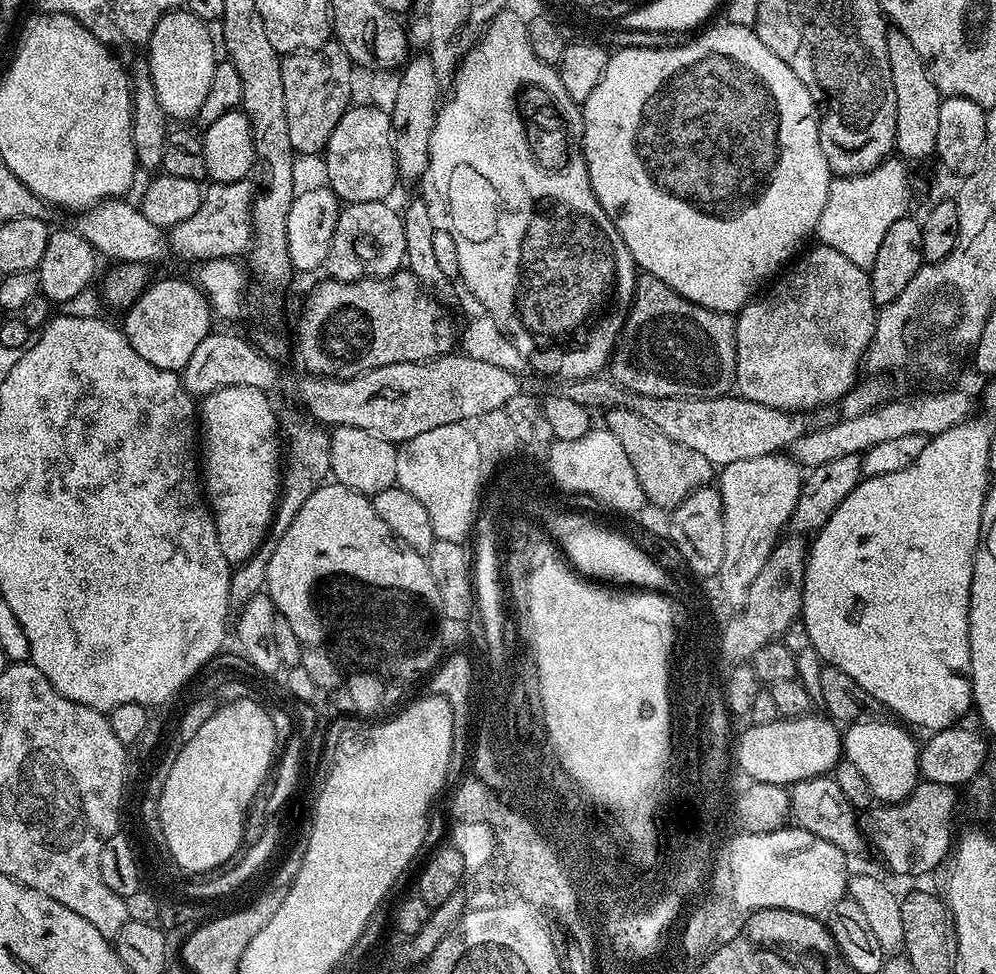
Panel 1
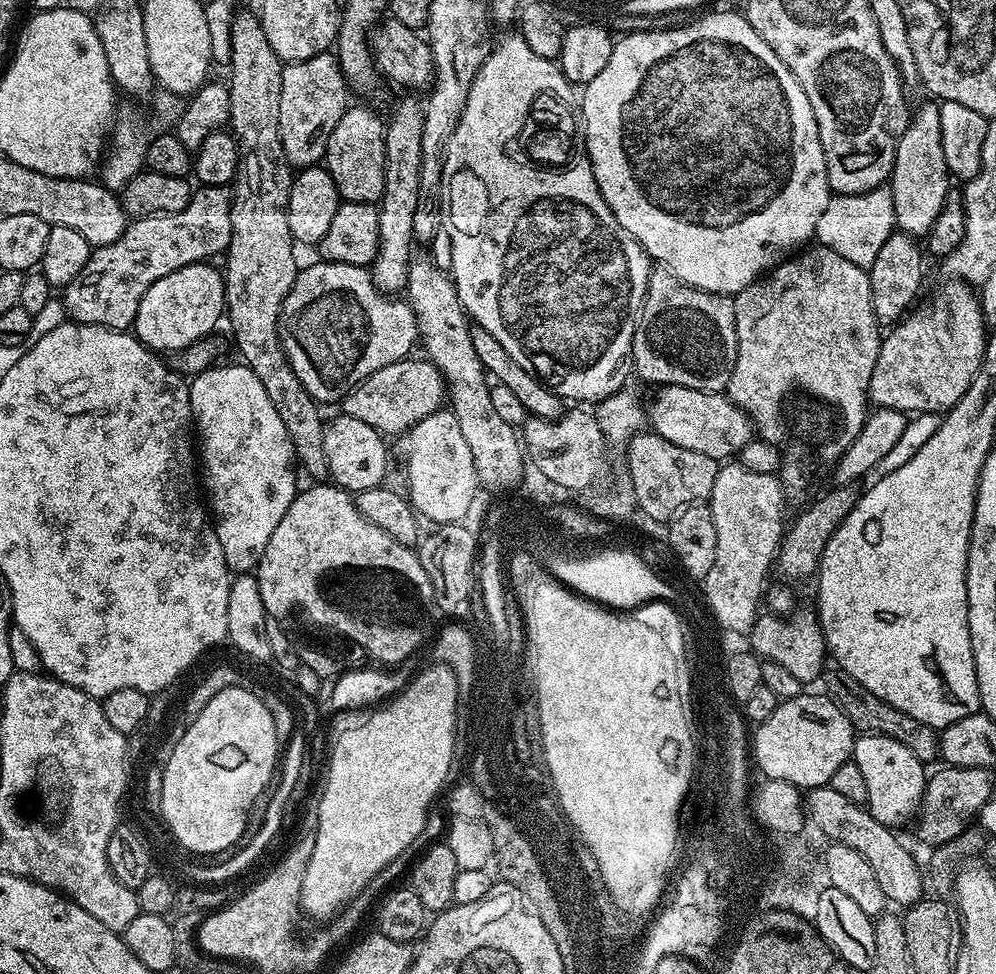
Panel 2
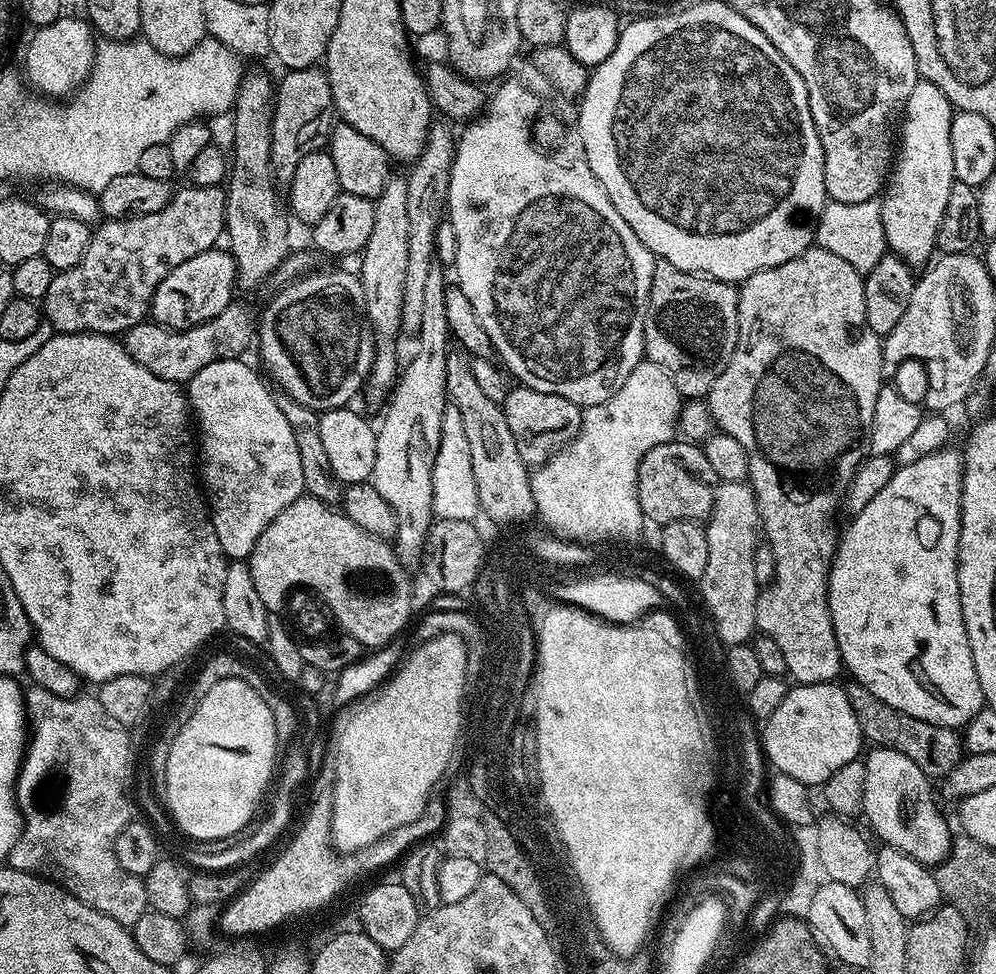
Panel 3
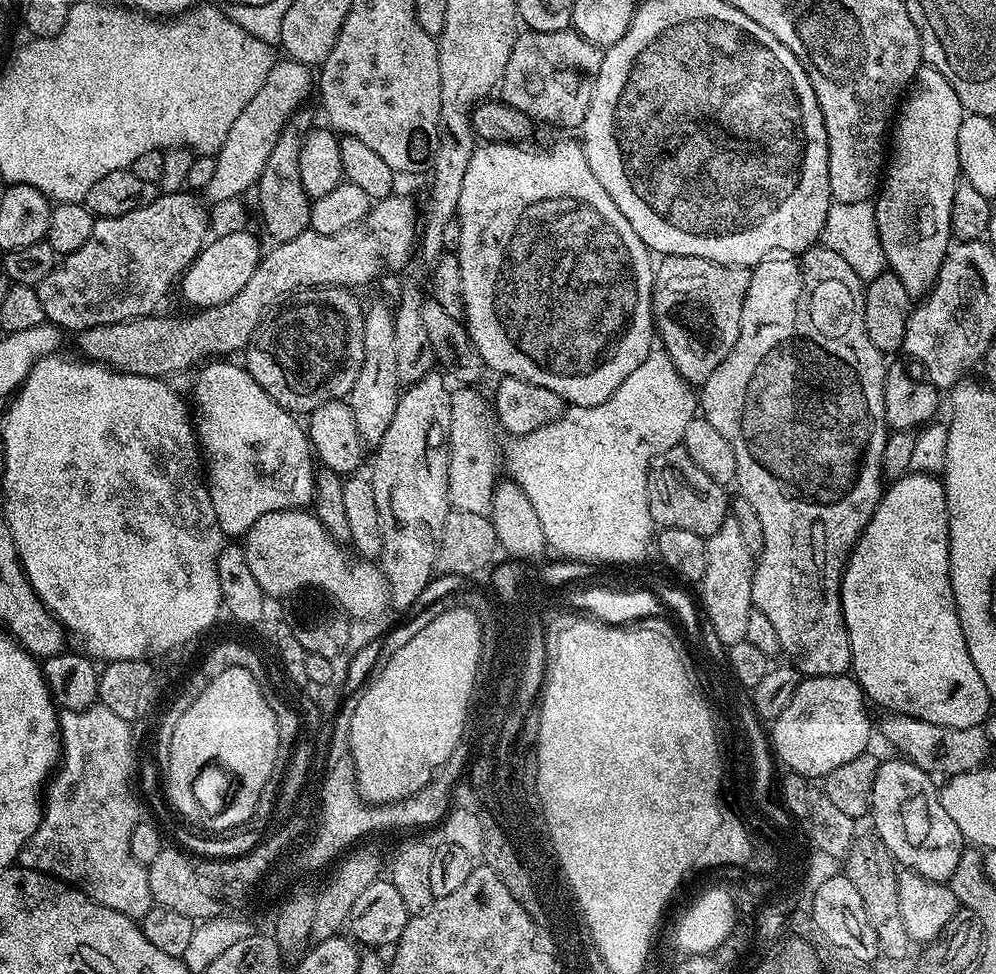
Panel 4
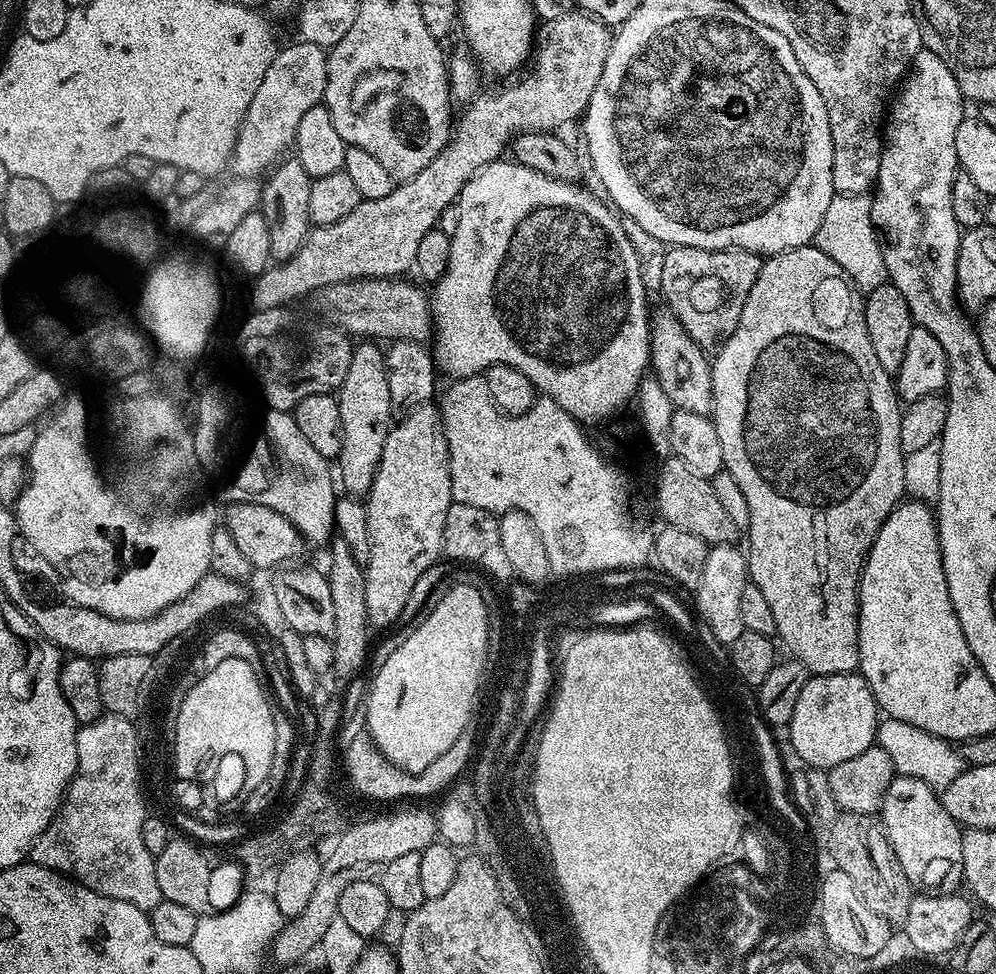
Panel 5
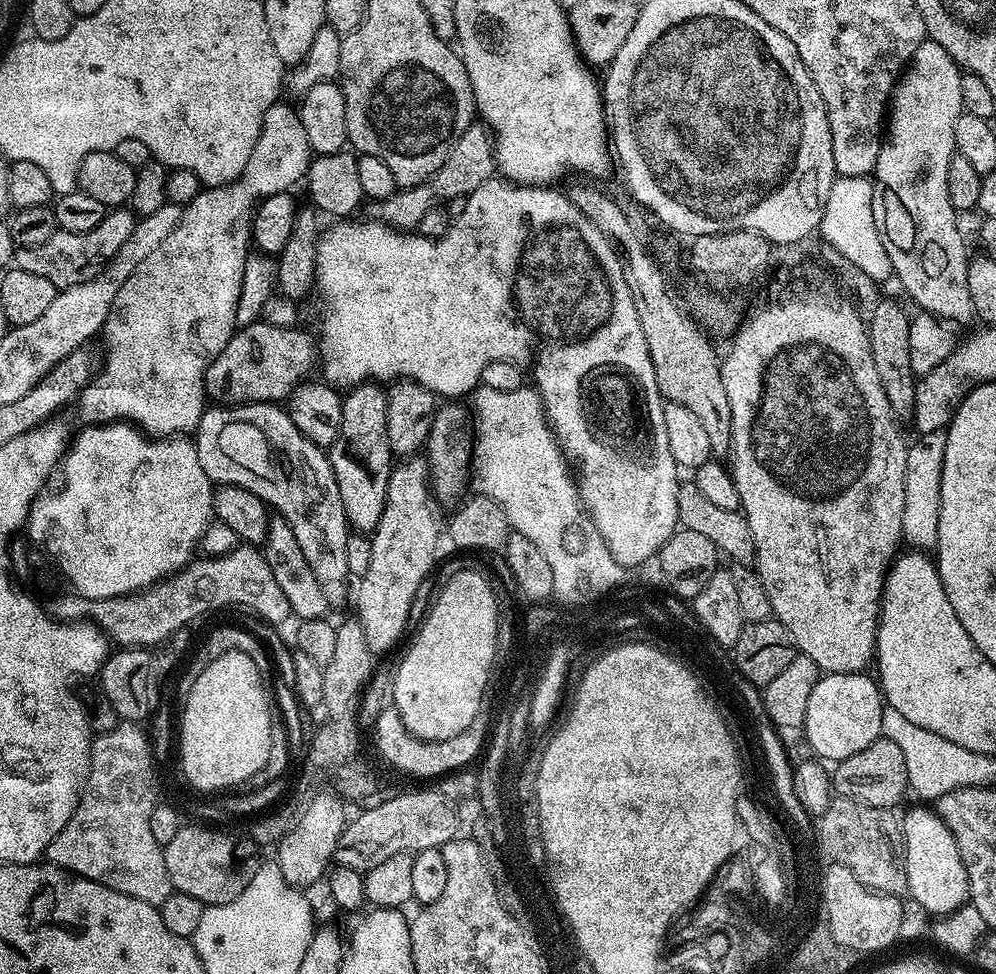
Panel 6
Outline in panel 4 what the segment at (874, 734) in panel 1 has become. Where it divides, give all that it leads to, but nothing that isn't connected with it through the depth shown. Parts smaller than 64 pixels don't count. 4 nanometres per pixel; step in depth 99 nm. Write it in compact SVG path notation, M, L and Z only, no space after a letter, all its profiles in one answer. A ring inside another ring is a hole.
M885 759L874 774L870 821L876 827L875 835L884 843L886 850L892 853L893 860L901 869L922 874L922 878L948 882L954 874L961 852L966 848L965 838L942 807L937 781L909 760L896 759Z

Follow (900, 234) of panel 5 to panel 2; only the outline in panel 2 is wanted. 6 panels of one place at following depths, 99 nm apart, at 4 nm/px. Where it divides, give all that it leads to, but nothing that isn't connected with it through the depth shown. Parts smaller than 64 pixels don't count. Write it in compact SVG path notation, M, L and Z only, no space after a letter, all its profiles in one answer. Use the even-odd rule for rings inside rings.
M928 102L909 119L908 129L898 142L894 166L890 177L890 187L894 198L896 228L909 236L927 237L938 210L950 187L950 173L946 158L942 154L942 126L940 125L940 104Z

